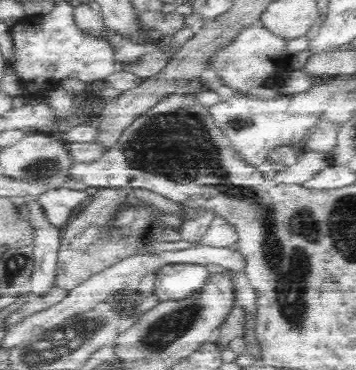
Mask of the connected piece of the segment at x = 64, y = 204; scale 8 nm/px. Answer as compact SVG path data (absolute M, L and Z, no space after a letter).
M55 187L35 200L41 206L42 215L48 225L62 231L71 221L73 211L89 199L89 192L84 188L73 190L69 187Z

